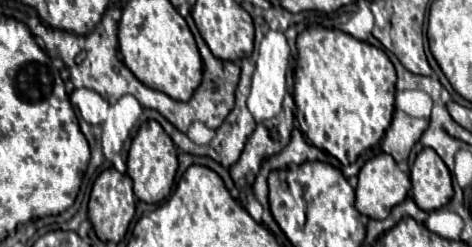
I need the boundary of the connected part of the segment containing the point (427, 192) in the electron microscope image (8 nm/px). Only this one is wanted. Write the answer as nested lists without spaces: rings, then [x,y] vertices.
[[[426,148],[416,156],[410,170],[410,178],[412,196],[418,208],[432,212],[444,208],[452,200],[452,176],[442,158],[434,154],[434,150]]]

